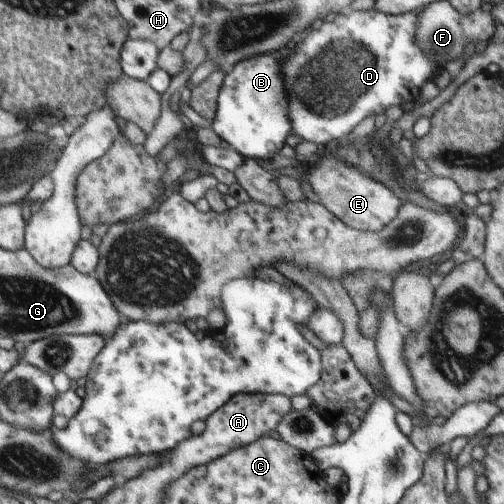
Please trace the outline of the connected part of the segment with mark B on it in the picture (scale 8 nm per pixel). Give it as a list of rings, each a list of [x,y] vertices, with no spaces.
[[[282,47],[275,53],[247,58],[247,60],[238,62],[232,70],[227,71],[224,75],[217,98],[217,111],[213,118],[212,128],[224,145],[232,147],[244,157],[268,160],[272,154],[279,153],[279,150],[286,144],[286,138],[291,134],[289,102],[285,91],[285,78],[281,69],[281,63],[290,50],[290,47]]]

